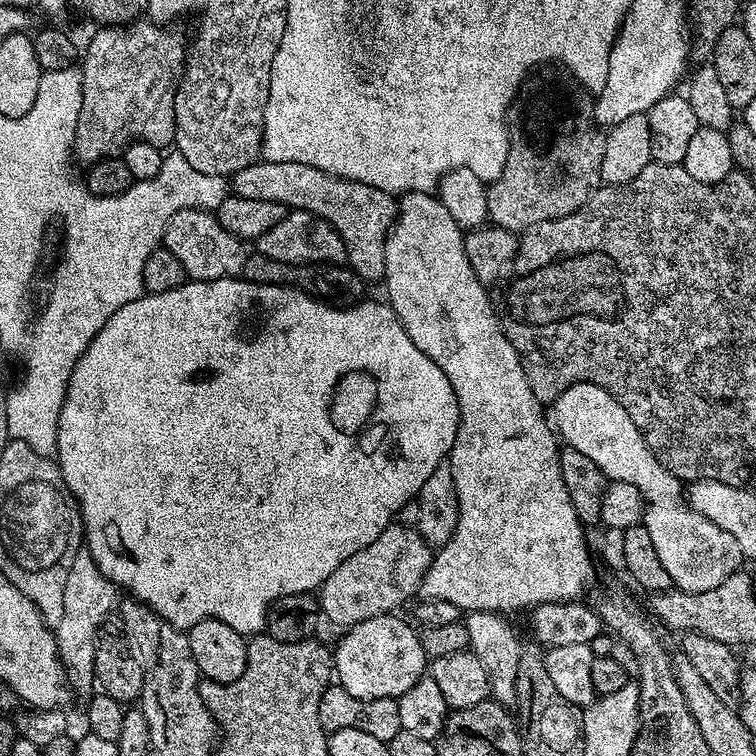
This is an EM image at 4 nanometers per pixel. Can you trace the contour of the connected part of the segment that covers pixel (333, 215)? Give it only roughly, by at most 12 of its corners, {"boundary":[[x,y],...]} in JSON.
{"boundary":[[302,162],[232,173],[242,198],[321,216],[347,267],[383,281],[393,193]]}

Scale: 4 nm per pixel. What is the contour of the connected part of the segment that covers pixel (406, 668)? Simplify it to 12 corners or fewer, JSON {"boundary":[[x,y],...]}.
{"boundary":[[399,615],[351,625],[334,676],[354,698],[399,698],[425,675]]}

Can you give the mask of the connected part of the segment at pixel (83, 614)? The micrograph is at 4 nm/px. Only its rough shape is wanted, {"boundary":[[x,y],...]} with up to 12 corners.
{"boundary":[[87,547],[66,578],[56,649],[68,687],[96,684],[96,641],[118,589]]}

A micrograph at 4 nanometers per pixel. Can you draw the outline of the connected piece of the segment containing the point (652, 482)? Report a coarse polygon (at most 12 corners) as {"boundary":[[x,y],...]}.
{"boundary":[[575,384],[555,431],[609,481],[638,486],[673,589],[741,571],[734,534],[688,505],[610,393]]}

